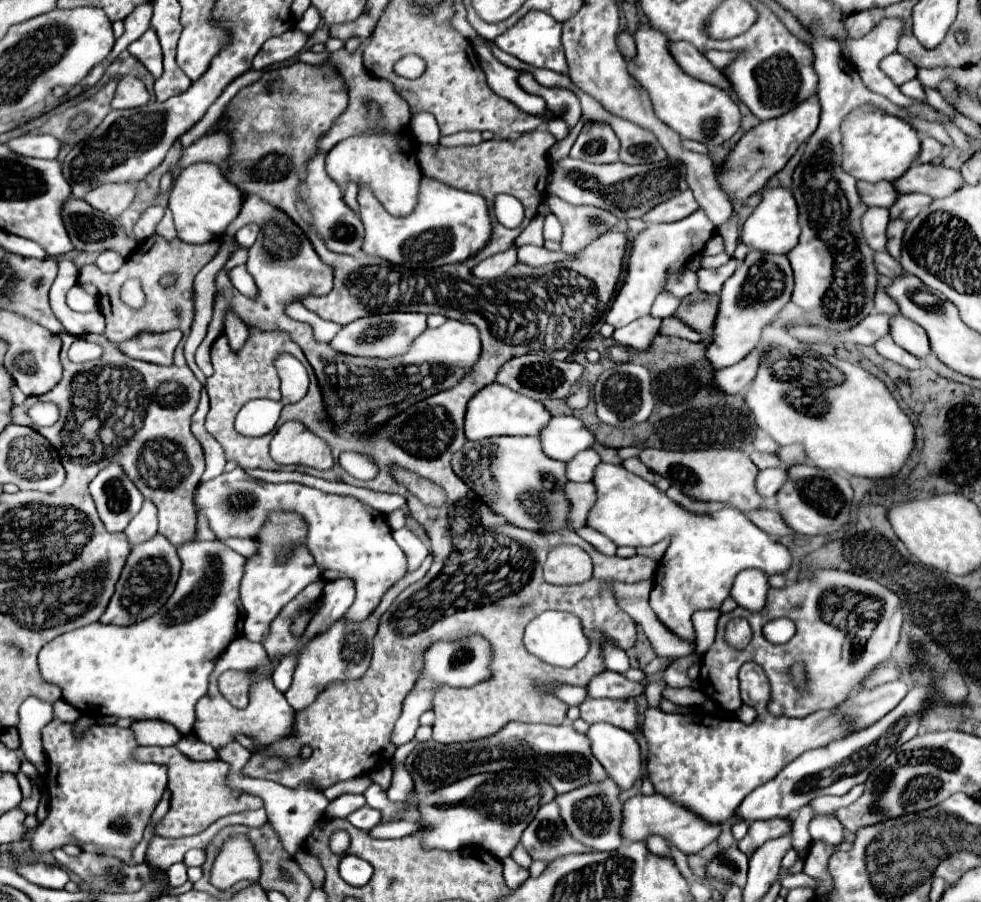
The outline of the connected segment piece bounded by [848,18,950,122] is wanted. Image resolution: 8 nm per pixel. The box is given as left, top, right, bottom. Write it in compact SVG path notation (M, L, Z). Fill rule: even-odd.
M884 18L884 20L878 22L866 36L862 36L862 38L858 38L858 40L848 40L850 62L856 66L856 70L858 70L860 78L862 78L862 82L864 82L872 92L878 92L878 94L886 96L888 100L892 100L892 102L898 104L898 106L906 106L912 114L918 114L918 116L922 116L922 118L926 118L926 120L930 120L930 122L950 122L950 118L948 118L946 114L936 112L932 106L922 104L922 102L918 102L918 100L912 100L912 98L904 96L904 94L900 92L900 88L880 70L881 60L897 50L898 38L902 36L902 32L904 32L904 20L900 20L900 18Z

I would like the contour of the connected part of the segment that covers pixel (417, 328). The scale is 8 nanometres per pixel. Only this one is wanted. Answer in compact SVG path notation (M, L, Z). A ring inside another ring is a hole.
M388 312L388 314L374 314L368 318L354 320L330 340L330 346L348 356L368 356L368 358L392 358L392 356L402 356L410 350L412 342L420 332L428 328L426 324L426 314L416 314L416 312Z

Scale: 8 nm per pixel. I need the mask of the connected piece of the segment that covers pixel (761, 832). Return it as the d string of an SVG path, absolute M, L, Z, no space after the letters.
M776 818L776 820L760 820L752 822L748 828L748 834L738 842L738 848L746 854L752 856L756 848L760 848L764 842L772 838L780 838L788 832L792 832L794 820L792 818Z

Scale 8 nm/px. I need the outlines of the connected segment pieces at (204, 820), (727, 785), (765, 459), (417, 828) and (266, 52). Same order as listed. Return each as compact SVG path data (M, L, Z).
M139 746L134 750L134 758L140 762L156 762L156 756L168 756L164 764L168 766L168 788L172 790L170 810L164 816L164 820L156 826L156 834L164 838L182 838L192 836L208 828L212 822L216 822L222 816L246 812L246 810L258 810L262 808L262 800L248 792L238 792L228 786L228 772L230 764L222 760L212 762L194 762L186 758L175 746L155 747Z
M754 662L742 666L740 690L744 704L756 708L756 720L752 724L740 724L736 718L722 718L704 710L698 710L694 716L684 716L648 708L644 714L642 732L648 740L646 768L656 792L688 808L708 824L722 824L732 818L748 792L772 780L784 766L796 760L796 756L822 748L840 736L864 730L884 718L886 712L896 708L908 694L908 684L894 680L870 690L860 690L840 706L818 710L804 718L776 716L768 712L770 682L764 670Z
M752 452L752 454L750 454L750 458L752 458L752 462L754 462L760 470L764 470L764 468L774 468L774 466L782 466L782 462L780 462L780 458L778 458L776 454Z
M390 822L390 824L382 824L376 826L374 830L370 830L370 834L374 838L402 838L408 834L418 834L424 828L418 822Z
M298 28L288 30L282 36L266 40L266 46L262 46L254 58L254 68L262 70L266 66L272 66L272 64L278 64L278 62L284 62L284 60L296 56L306 46L306 40L308 40L308 36L304 32L300 32Z

